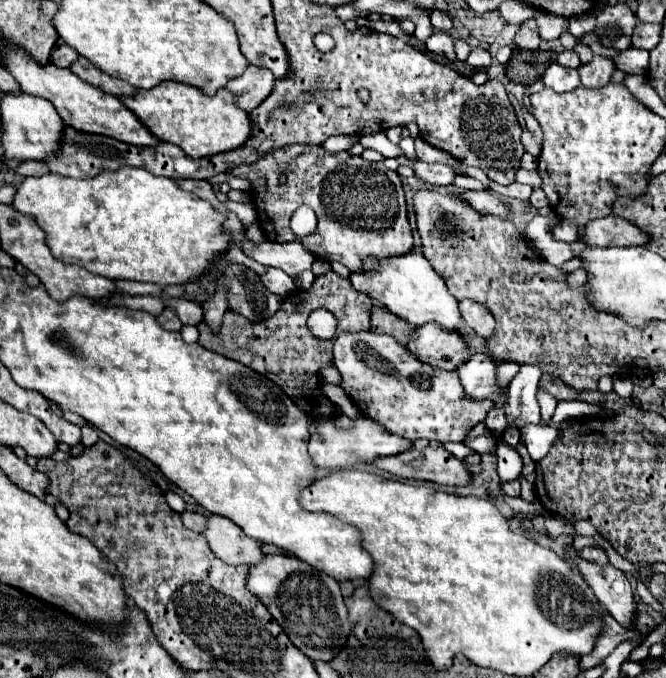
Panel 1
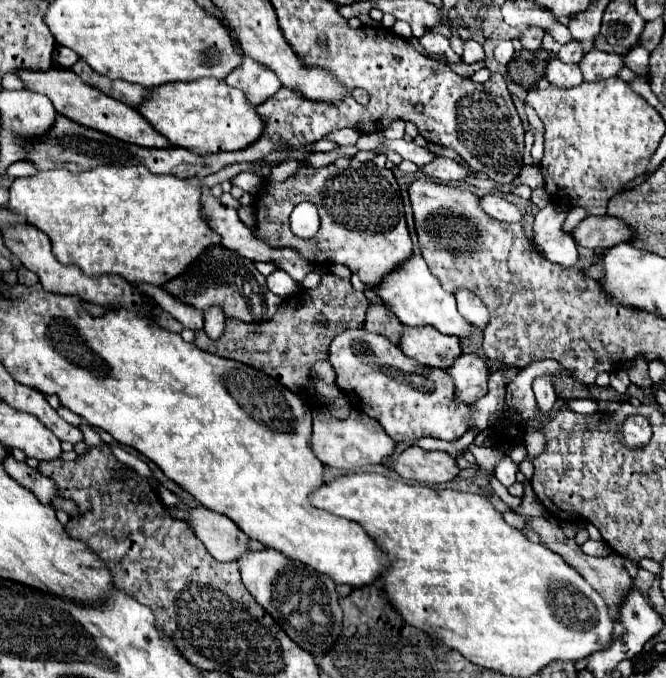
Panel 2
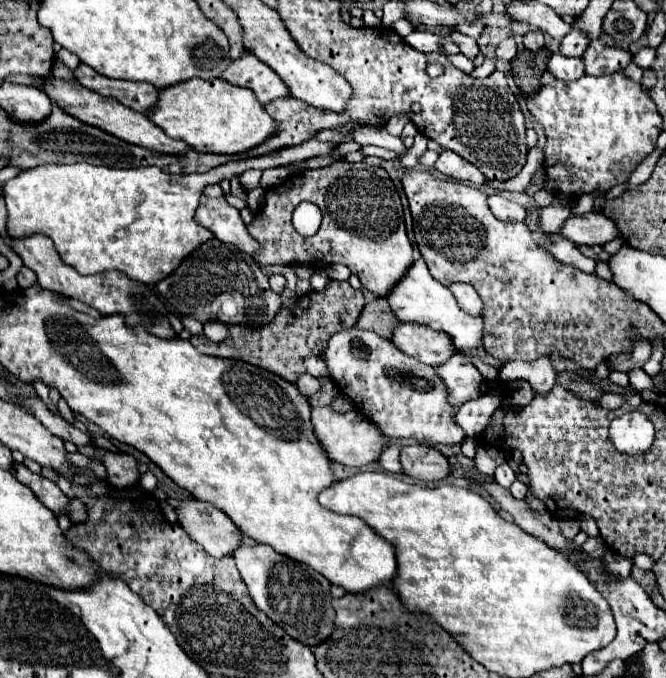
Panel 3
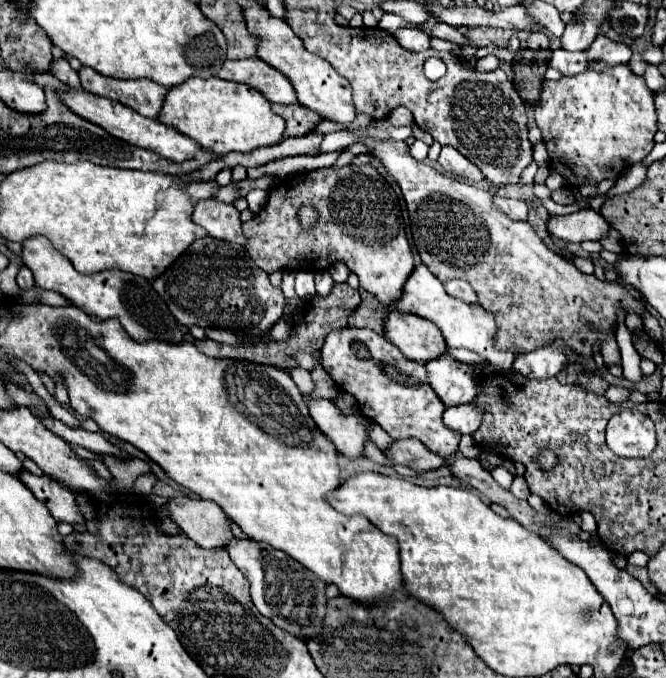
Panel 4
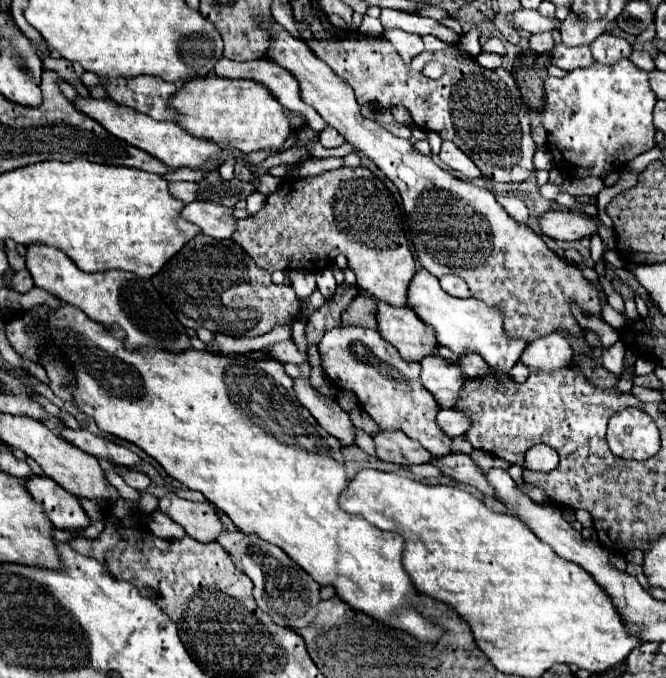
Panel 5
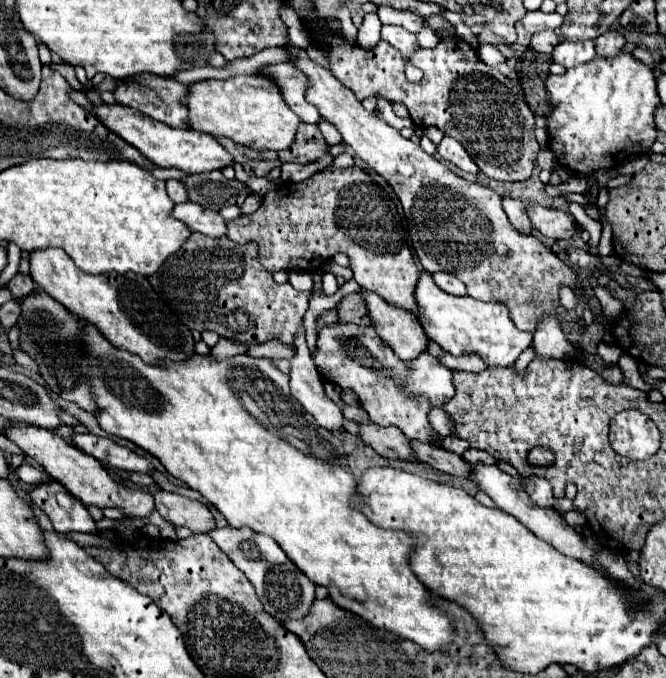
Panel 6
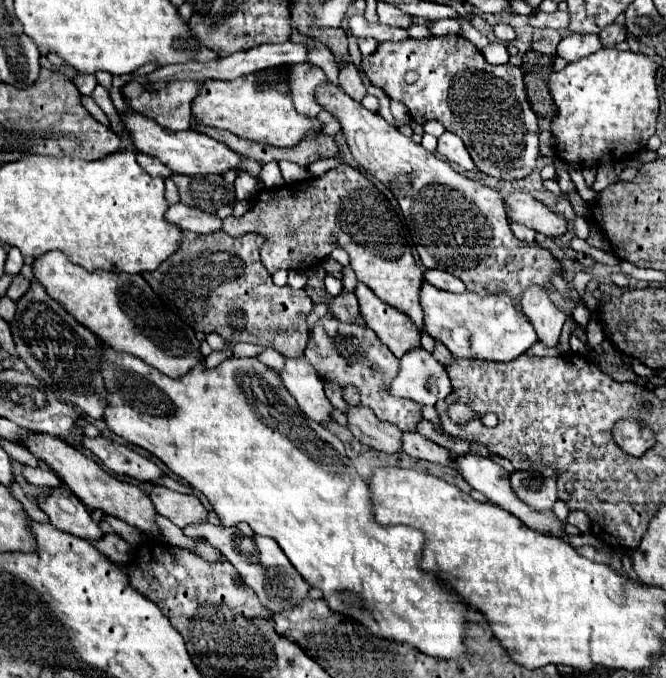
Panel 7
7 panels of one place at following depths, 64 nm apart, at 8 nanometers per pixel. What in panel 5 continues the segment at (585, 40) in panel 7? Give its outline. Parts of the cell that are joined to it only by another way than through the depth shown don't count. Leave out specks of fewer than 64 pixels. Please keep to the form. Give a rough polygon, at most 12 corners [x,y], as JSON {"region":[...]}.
{"region":[[556,44],[552,64],[564,70],[592,66],[590,44]]}

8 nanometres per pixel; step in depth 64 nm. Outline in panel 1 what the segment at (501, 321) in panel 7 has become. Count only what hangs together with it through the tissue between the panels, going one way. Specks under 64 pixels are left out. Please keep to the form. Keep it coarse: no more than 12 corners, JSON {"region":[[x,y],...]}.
{"region":[[420,252],[350,274],[414,328],[460,330],[456,298]]}

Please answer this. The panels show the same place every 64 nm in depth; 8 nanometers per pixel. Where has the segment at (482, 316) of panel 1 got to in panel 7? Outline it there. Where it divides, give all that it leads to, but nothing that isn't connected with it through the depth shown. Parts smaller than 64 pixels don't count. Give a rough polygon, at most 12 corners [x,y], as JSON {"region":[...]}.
{"region":[[426,270],[424,280],[448,292],[464,292],[460,278],[444,270]]}

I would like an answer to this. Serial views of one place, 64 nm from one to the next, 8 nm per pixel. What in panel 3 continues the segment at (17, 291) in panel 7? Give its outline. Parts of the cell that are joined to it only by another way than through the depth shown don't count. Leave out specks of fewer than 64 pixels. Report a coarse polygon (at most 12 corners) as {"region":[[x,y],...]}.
{"region":[[30,268],[18,272],[18,286],[28,288],[36,284],[36,274]]}

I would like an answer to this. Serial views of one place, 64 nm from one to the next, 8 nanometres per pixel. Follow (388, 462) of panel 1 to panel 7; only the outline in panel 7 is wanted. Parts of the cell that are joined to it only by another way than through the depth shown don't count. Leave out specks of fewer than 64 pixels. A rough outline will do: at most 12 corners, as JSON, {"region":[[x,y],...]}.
{"region":[[362,402],[348,404],[348,430],[388,454],[402,448],[400,430]]}

